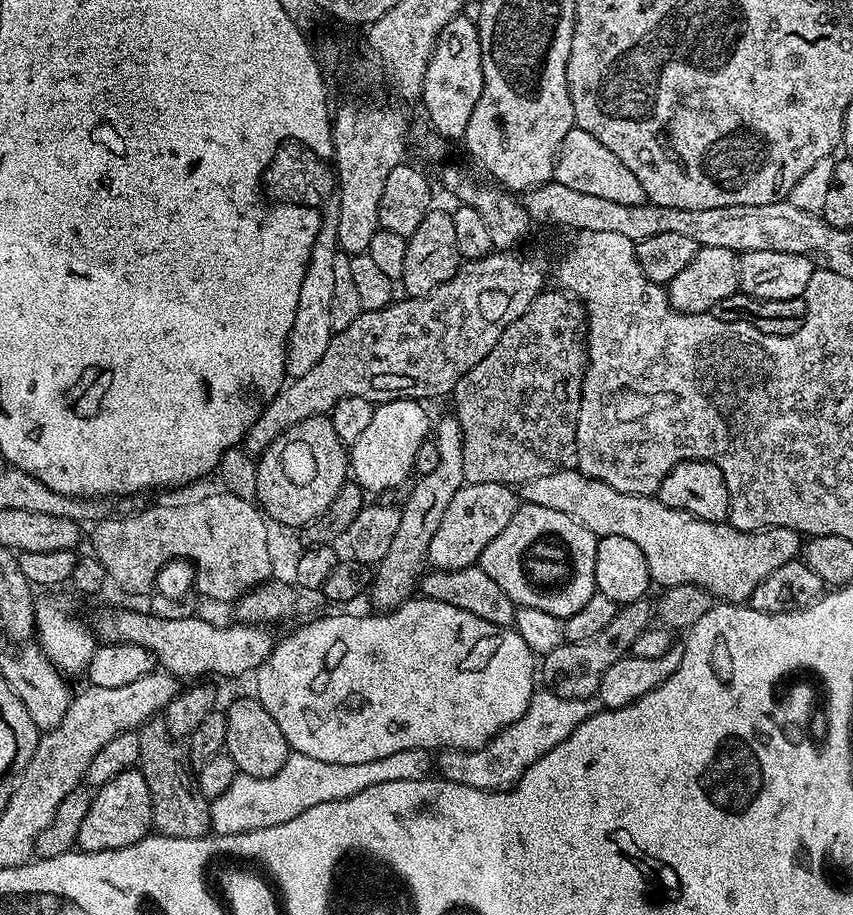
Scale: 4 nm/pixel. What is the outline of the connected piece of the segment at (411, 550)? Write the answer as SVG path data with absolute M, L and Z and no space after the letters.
M448 414L437 424L435 421L434 439L438 446L438 466L431 474L420 476L418 482L412 484L412 493L400 508L398 530L394 533L390 550L386 550L386 558L375 565L370 585L373 609L391 610L413 599L428 564L430 538L434 538L434 533L438 531L442 514L446 514L446 506L450 506L454 494L458 494L458 490L466 482L462 470L462 426L455 415Z

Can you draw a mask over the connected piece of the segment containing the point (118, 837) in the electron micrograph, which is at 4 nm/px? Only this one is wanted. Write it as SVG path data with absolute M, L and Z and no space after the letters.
M134 767L95 789L90 810L86 810L86 819L78 830L76 848L81 852L118 850L137 844L152 831L150 786L146 786L146 778L140 773L139 767Z

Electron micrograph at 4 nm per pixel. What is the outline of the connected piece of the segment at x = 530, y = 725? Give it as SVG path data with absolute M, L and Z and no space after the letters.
M537 690L533 692L530 702L526 706L526 714L522 714L522 718L518 718L510 726L506 726L489 744L481 748L471 750L443 749L435 757L435 771L438 773L439 779L458 782L462 786L470 786L474 790L507 792L516 787L522 774L526 774L526 770L530 766L534 766L534 762L538 762L538 758L542 758L542 754L554 750L554 746L558 746L566 738L570 738L570 734L574 734L574 730L578 730L578 726L582 726L582 722L586 722L586 718L590 718L600 711L602 711L602 705L599 695L587 696L586 698L558 698L558 694L553 692Z

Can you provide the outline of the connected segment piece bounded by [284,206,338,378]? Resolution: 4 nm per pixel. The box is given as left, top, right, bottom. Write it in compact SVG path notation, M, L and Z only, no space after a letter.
M330 206L322 212L318 238L314 238L314 246L306 266L306 278L302 278L302 290L298 290L294 326L290 326L288 335L288 353L284 370L292 378L308 373L318 363L318 358L326 354L326 346L330 346L334 335L330 326L330 305L334 294L334 258L338 255L337 234L338 214L336 208Z

